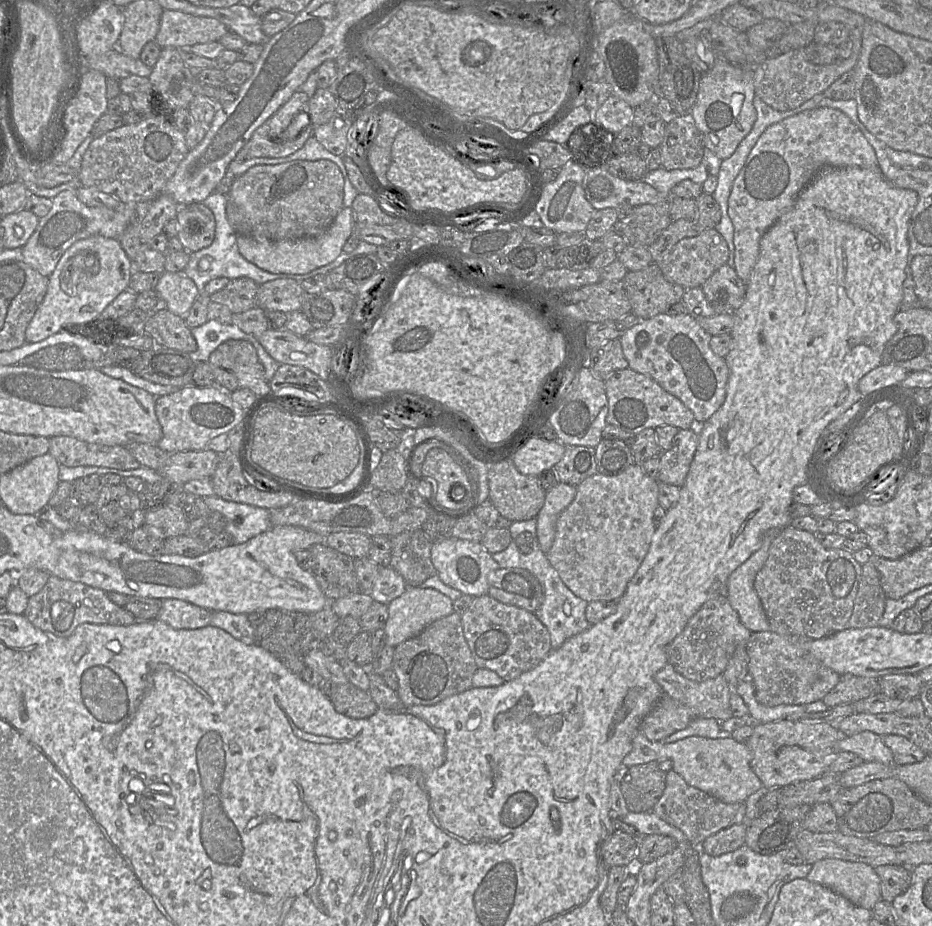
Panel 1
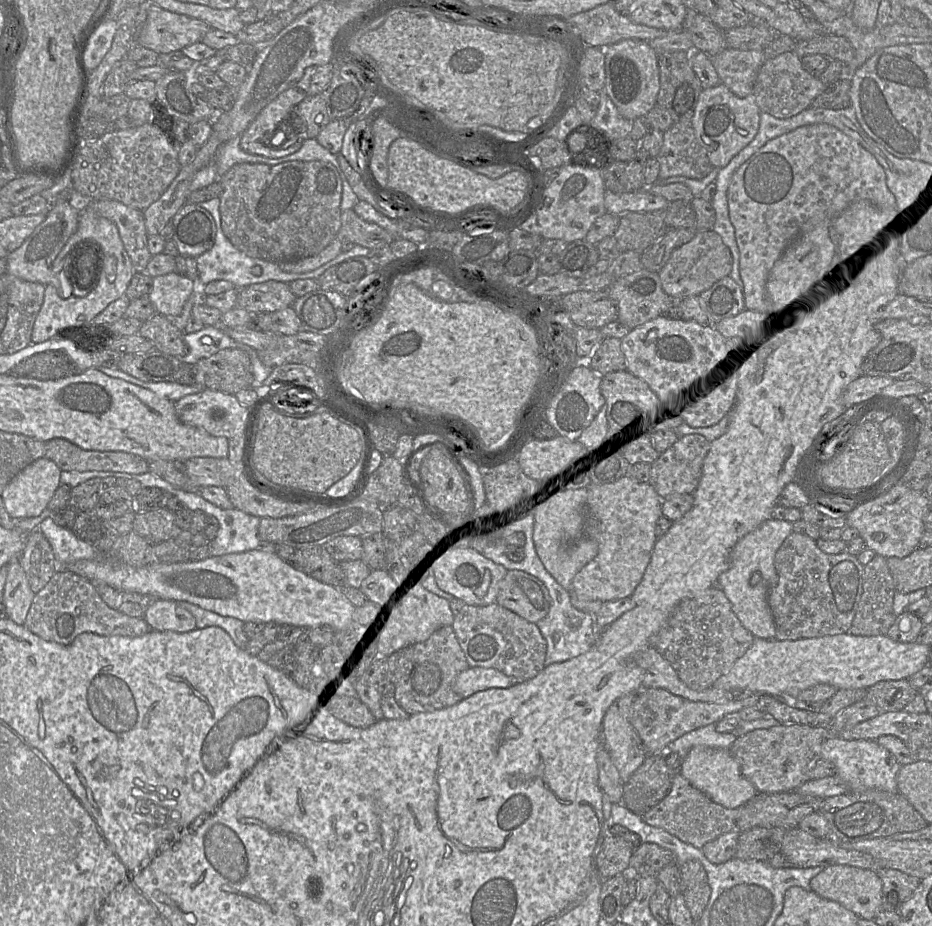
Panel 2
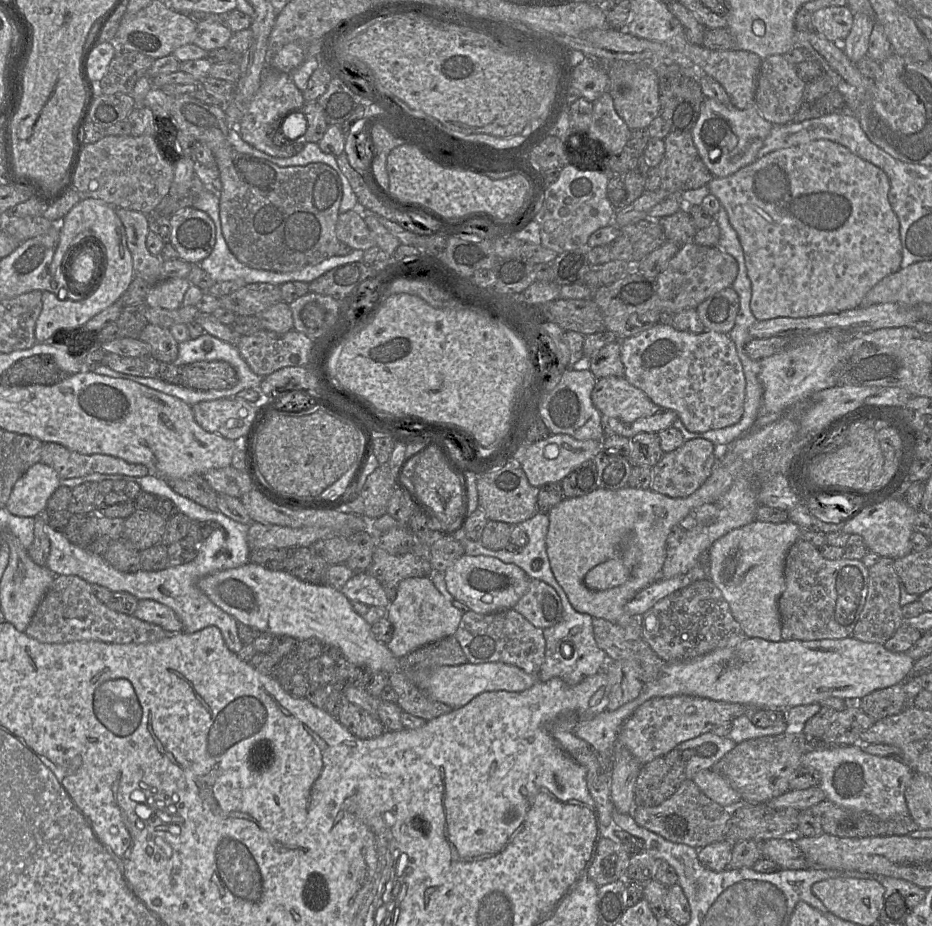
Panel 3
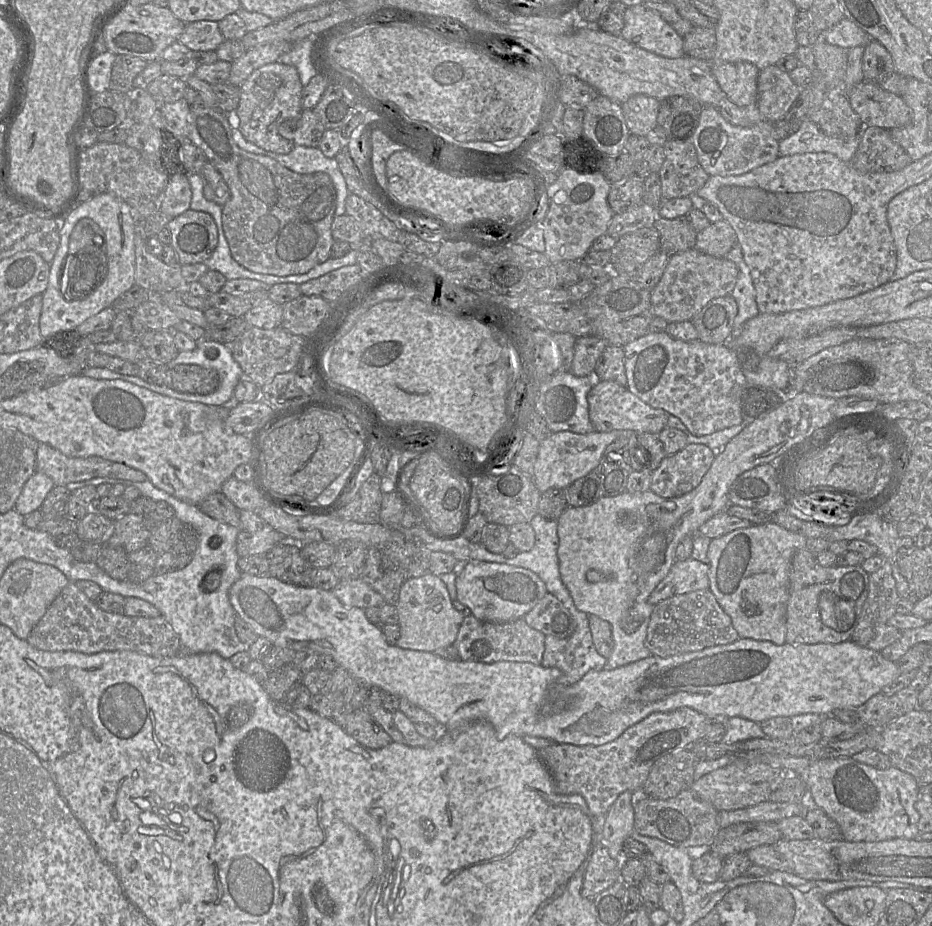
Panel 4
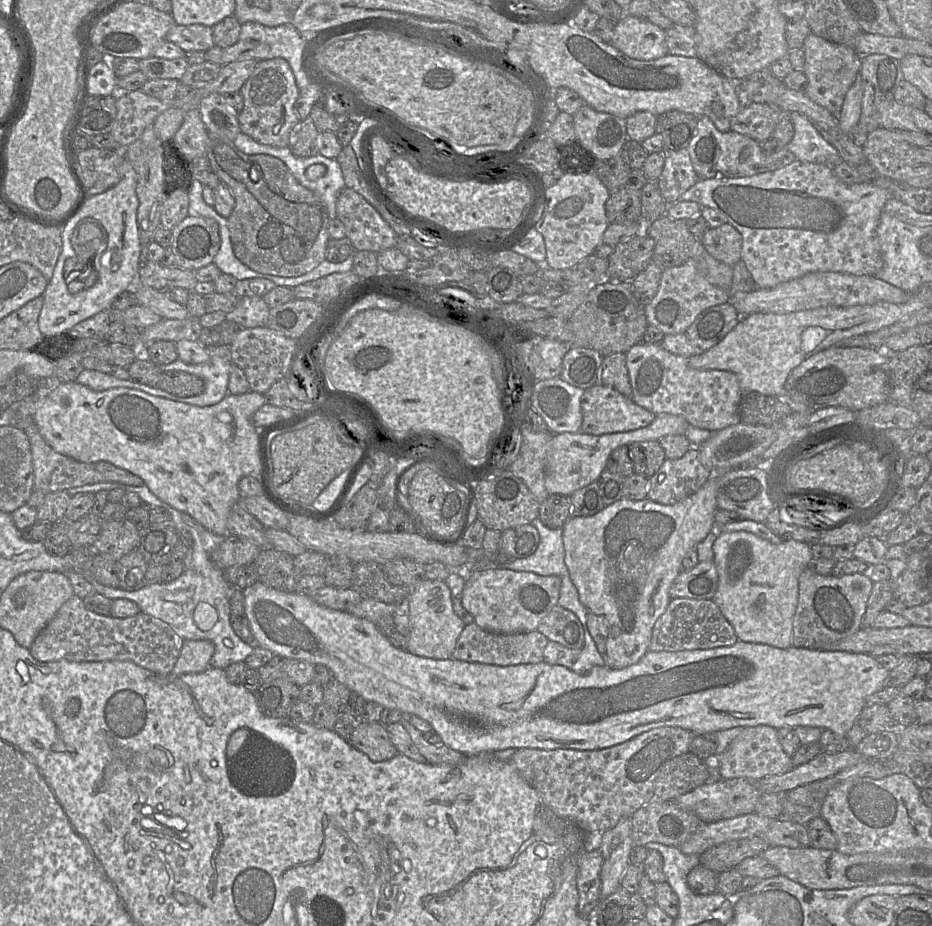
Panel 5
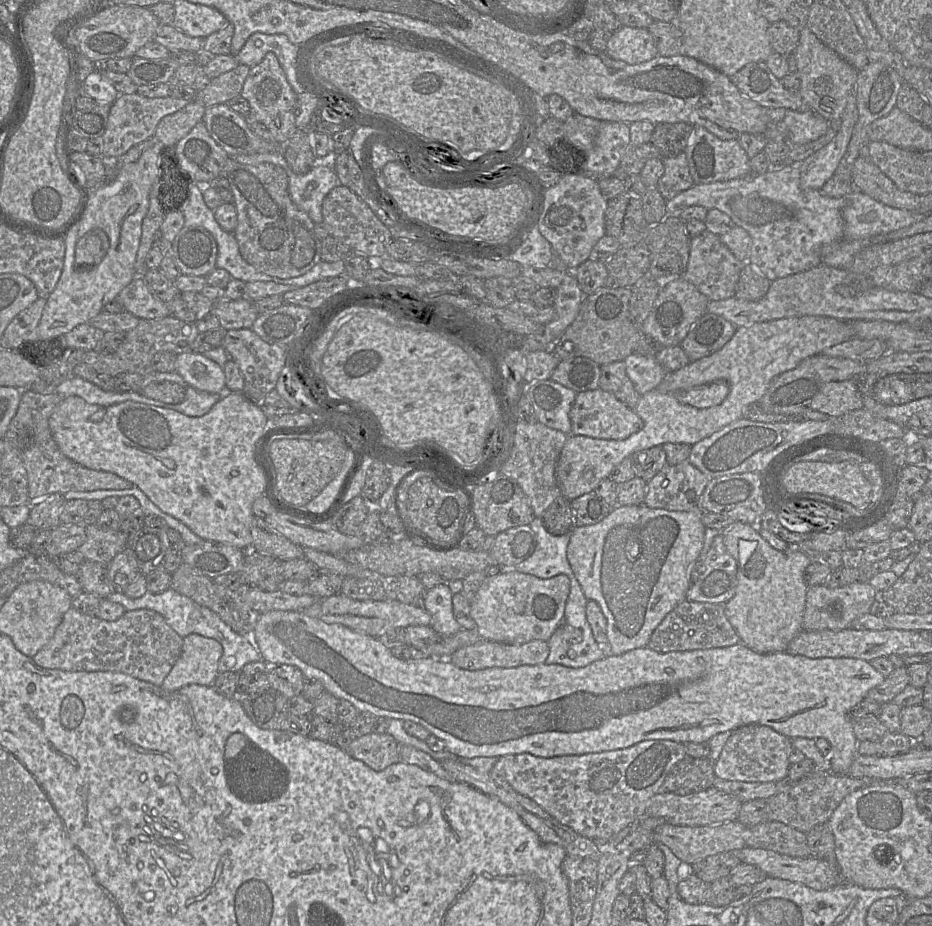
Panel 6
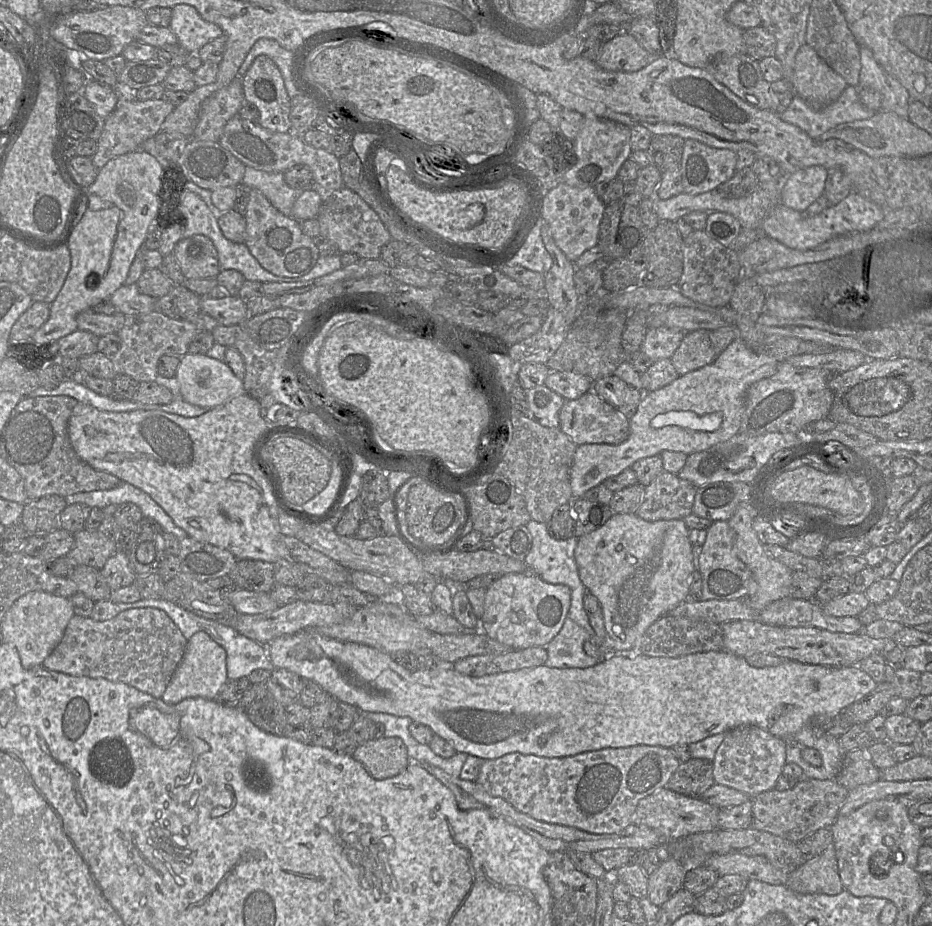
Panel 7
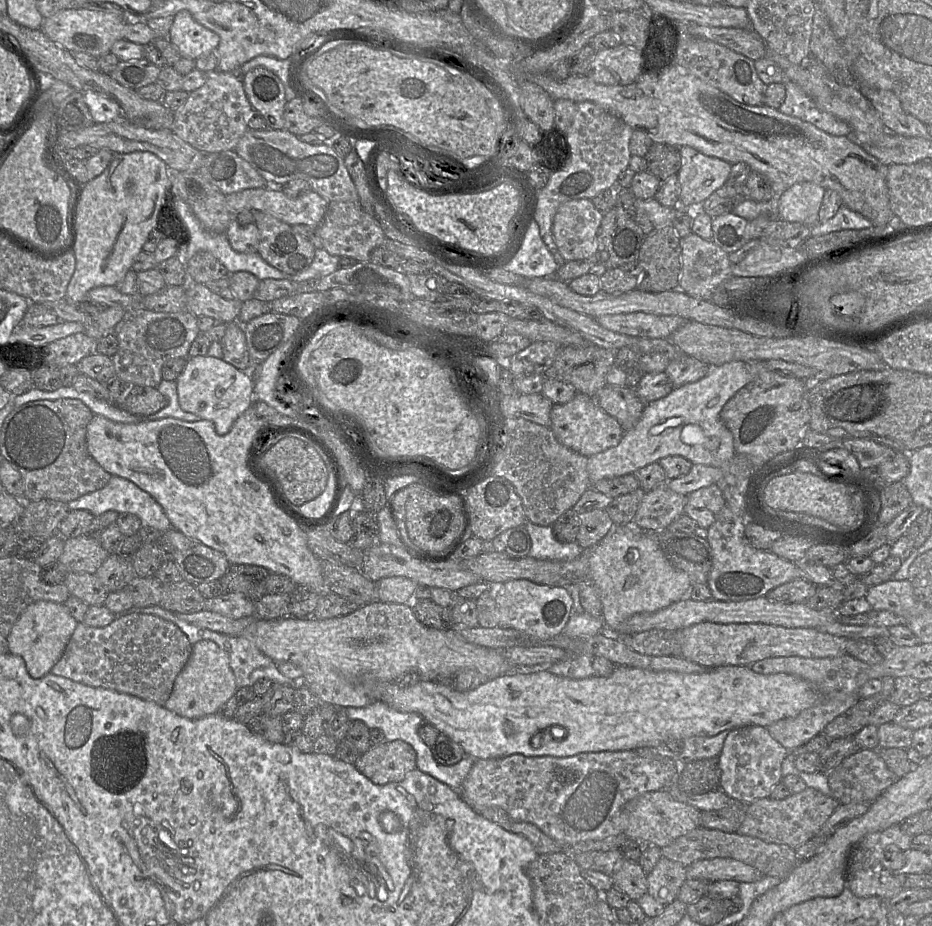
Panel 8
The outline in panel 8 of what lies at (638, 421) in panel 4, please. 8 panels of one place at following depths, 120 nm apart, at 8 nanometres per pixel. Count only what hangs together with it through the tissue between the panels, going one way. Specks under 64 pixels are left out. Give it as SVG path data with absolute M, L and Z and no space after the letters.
M577 393L565 404L554 404L550 412L550 420L550 429L558 442L586 457L615 447L624 434L619 422L602 410L593 397L583 393Z

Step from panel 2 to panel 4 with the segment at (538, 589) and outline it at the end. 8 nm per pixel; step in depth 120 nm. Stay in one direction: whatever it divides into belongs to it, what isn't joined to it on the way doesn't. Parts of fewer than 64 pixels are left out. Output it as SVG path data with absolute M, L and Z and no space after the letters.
M549 592L523 618L530 627L557 638L568 638L576 629L569 609Z

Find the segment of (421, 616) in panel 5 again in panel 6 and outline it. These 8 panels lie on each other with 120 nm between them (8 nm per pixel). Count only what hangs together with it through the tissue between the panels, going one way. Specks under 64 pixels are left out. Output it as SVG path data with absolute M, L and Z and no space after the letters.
M446 582L425 591L421 606L430 614L430 627L440 635L451 636L462 629L453 615L452 596Z

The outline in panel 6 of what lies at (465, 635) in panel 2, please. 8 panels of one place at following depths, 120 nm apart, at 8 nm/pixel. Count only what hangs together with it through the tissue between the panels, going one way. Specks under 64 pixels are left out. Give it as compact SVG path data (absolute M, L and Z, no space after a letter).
M479 639L471 645L459 648L449 660L459 668L473 671L543 664L548 655L548 643L542 640L515 645Z

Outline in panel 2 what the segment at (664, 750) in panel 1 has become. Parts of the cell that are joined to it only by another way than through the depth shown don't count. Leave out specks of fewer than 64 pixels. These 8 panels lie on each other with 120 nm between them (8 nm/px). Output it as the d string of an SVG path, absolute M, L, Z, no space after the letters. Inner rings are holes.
M626 694L616 699L607 709L602 722L602 745L608 750L623 785L648 757L630 722L630 709L635 696ZM696 746L683 760L679 774L713 802L728 809L739 809L758 794L755 786L742 775L740 765L729 749Z

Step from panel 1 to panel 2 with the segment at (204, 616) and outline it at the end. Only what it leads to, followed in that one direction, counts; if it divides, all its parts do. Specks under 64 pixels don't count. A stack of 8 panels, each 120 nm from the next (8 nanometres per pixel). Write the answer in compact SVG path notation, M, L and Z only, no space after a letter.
M153 599L143 619L155 631L185 633L196 629L194 616L174 600Z

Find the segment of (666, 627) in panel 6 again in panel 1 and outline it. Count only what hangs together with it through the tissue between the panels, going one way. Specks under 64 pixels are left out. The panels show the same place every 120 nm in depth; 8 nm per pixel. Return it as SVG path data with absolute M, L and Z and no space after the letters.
M726 596L707 601L689 619L683 631L666 647L668 663L685 678L702 682L723 674L739 645L746 645L751 631L740 621Z

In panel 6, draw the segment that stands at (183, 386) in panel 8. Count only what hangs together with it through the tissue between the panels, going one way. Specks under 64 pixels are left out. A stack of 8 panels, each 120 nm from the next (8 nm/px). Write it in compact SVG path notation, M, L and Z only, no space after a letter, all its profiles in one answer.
M190 351L177 355L175 372L197 390L212 394L228 391L223 367L203 353Z

